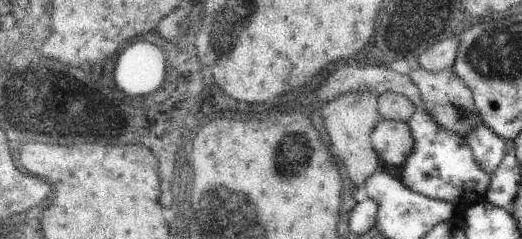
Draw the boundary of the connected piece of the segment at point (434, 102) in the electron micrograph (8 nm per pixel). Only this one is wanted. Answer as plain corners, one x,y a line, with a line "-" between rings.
421,68
417,70
411,70
409,72
409,80
413,82
413,86
417,88
419,92
419,100
421,100
421,110
429,116
431,122
435,122
441,130
453,134
453,136
459,136
463,142
467,142
467,136
473,134
475,128
485,128
477,110
475,110
475,104
473,104
473,96
471,92
467,90
467,86
461,82
461,78
457,78
451,70
441,70
437,74
431,74
431,72
425,72

